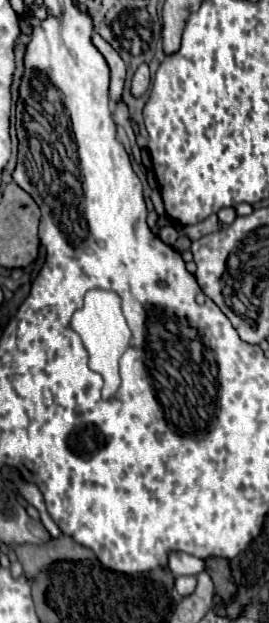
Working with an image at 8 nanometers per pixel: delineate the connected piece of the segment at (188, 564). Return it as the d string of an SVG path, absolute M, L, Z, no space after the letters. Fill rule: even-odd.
M169 553L167 567L173 575L197 575L205 569L205 563L203 559L197 559L187 553Z

